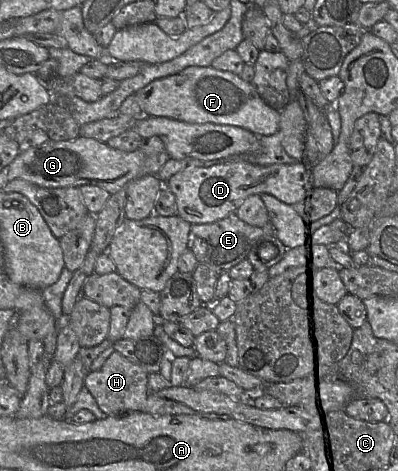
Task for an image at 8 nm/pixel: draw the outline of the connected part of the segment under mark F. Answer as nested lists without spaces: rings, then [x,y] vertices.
[[[189,66],[179,73],[150,82],[135,93],[138,105],[149,116],[164,116],[190,123],[216,123],[242,127],[258,137],[280,131],[281,113],[267,104],[252,82],[211,66]]]

